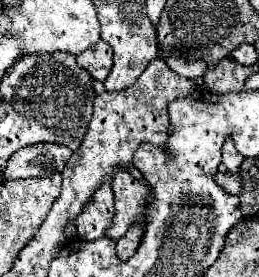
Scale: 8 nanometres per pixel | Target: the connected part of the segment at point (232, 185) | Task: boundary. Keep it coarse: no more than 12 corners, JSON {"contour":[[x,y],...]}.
{"contour":[[230,172],[216,174],[216,182],[226,192],[238,196],[242,180]]}

